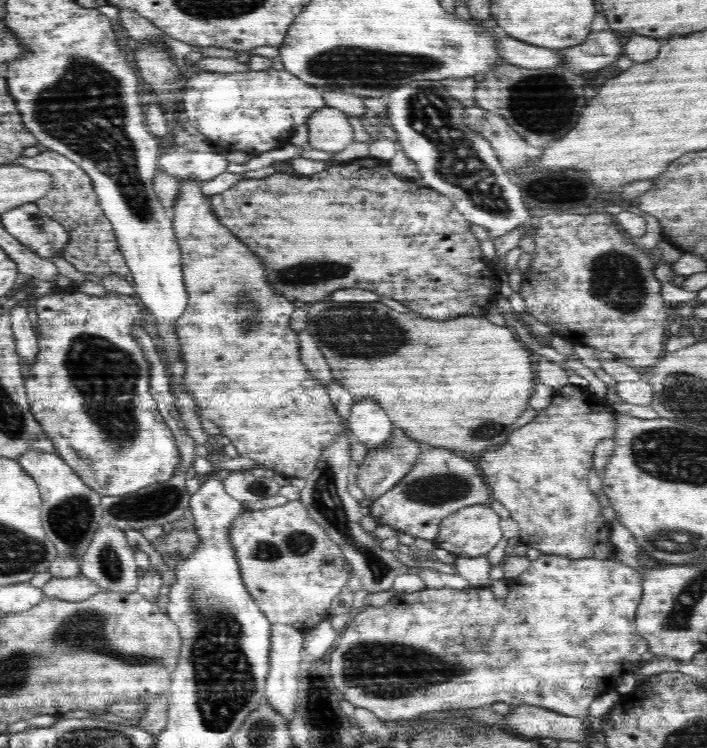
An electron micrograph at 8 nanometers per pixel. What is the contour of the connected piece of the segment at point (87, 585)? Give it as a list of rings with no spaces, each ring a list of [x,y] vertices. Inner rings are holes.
[[[82,574],[70,579],[52,577],[42,586],[41,590],[46,594],[46,597],[68,599],[70,602],[86,600],[94,594],[102,592],[98,585],[92,583]]]

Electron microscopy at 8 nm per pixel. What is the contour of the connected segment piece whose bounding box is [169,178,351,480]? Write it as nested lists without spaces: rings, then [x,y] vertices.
[[[184,178],[181,180],[180,190],[178,190],[178,198],[174,202],[174,206],[169,211],[173,222],[173,231],[176,235],[176,242],[181,251],[181,269],[183,272],[183,281],[187,292],[187,307],[186,310],[176,319],[175,331],[179,338],[181,359],[185,364],[185,390],[194,399],[195,407],[203,420],[208,419],[214,422],[220,428],[223,436],[228,436],[231,444],[238,450],[240,457],[248,457],[256,462],[256,465],[264,469],[273,470],[274,473],[292,477],[292,479],[306,479],[314,469],[316,464],[322,458],[322,451],[326,450],[330,443],[335,441],[335,438],[344,431],[349,430],[349,424],[336,412],[335,406],[330,400],[328,392],[324,386],[320,386],[318,380],[314,380],[310,376],[310,372],[306,370],[306,366],[300,362],[298,356],[298,334],[290,328],[290,314],[296,310],[293,301],[286,298],[276,298],[276,292],[268,286],[266,276],[264,276],[264,266],[256,260],[256,256],[240,242],[236,235],[232,234],[217,218],[212,205],[209,201],[210,196],[206,196],[200,190],[202,182]]]

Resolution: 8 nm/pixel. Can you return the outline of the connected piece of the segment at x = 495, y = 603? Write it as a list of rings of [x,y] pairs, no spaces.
[[[540,554],[540,556],[533,560],[528,567],[528,570],[525,570],[520,576],[517,576],[516,579],[509,581],[510,583],[510,591],[508,592],[506,598],[504,599],[496,599],[492,593],[492,589],[489,588],[474,588],[469,587],[466,589],[456,590],[454,588],[442,588],[440,590],[433,590],[432,588],[425,588],[423,590],[418,591],[417,593],[397,593],[395,597],[392,597],[391,601],[387,602],[383,606],[380,607],[372,607],[365,606],[360,609],[360,612],[354,617],[354,619],[350,620],[351,625],[347,625],[346,628],[341,634],[340,642],[338,642],[338,646],[331,653],[331,658],[329,661],[329,675],[332,677],[333,684],[336,686],[342,694],[344,694],[344,699],[348,700],[352,706],[358,708],[366,708],[366,710],[370,710],[373,712],[380,720],[394,720],[398,722],[404,722],[408,719],[414,719],[418,717],[420,714],[425,714],[427,712],[434,711],[457,711],[459,709],[467,709],[467,708],[480,708],[480,707],[489,707],[493,702],[505,702],[508,705],[530,705],[545,708],[546,710],[551,710],[564,716],[576,717],[576,718],[588,718],[588,708],[590,708],[590,703],[594,698],[598,698],[601,694],[608,692],[610,689],[614,689],[617,684],[621,682],[621,677],[625,674],[634,675],[636,670],[638,670],[643,661],[641,660],[642,654],[648,651],[648,643],[645,638],[642,638],[638,632],[636,632],[636,628],[634,628],[634,614],[636,614],[636,610],[638,608],[638,604],[640,604],[640,600],[643,596],[643,578],[642,573],[640,571],[636,571],[636,569],[618,561],[617,559],[599,559],[599,558],[579,558],[579,559],[570,559],[565,556],[558,556],[556,554]]]

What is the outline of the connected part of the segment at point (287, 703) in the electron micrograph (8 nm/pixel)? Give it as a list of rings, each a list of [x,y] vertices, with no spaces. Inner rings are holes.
[[[272,624],[270,642],[270,670],[263,698],[288,723],[291,723],[294,720],[294,716],[296,716],[298,670],[300,670],[300,662],[308,654],[302,648],[302,632],[288,624]]]

